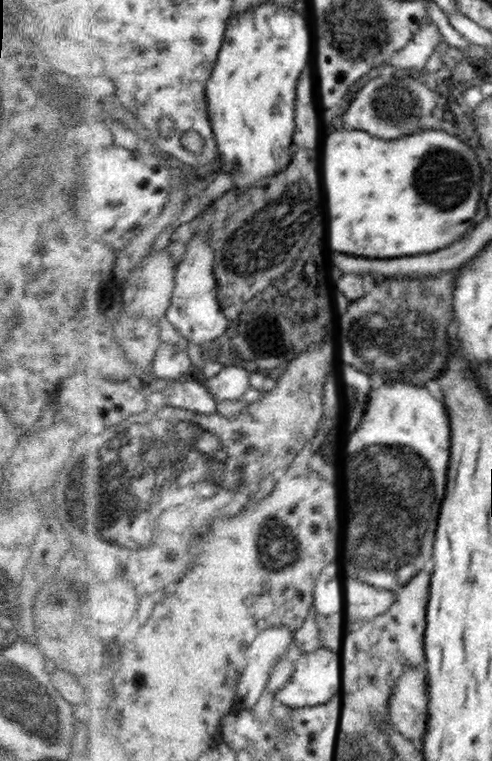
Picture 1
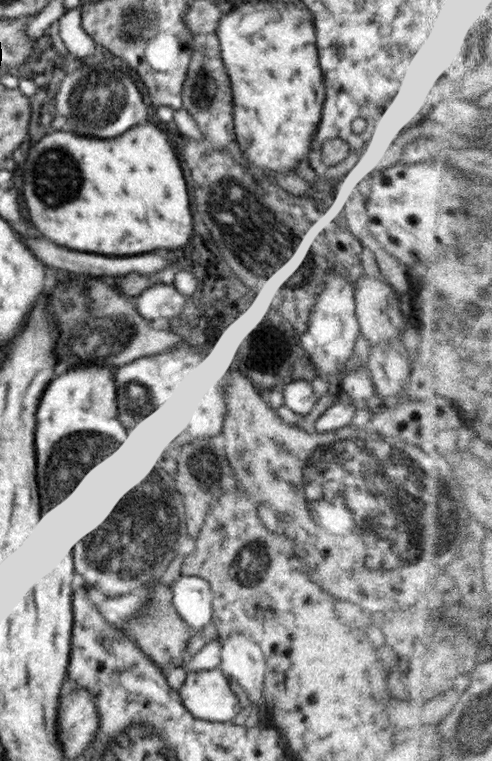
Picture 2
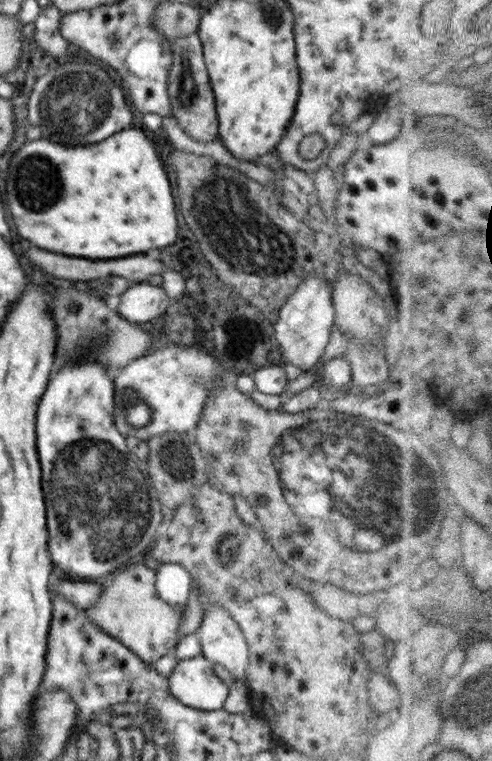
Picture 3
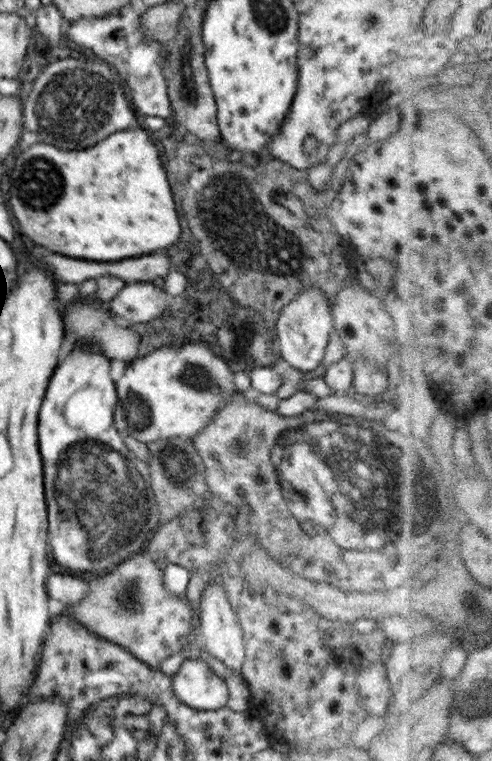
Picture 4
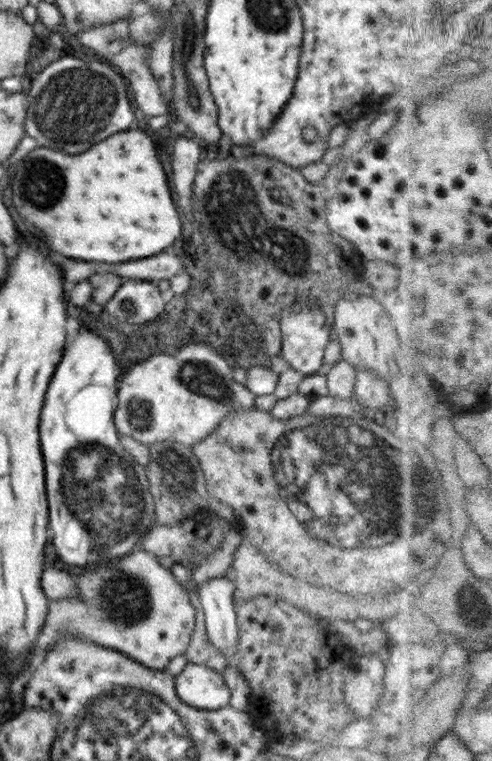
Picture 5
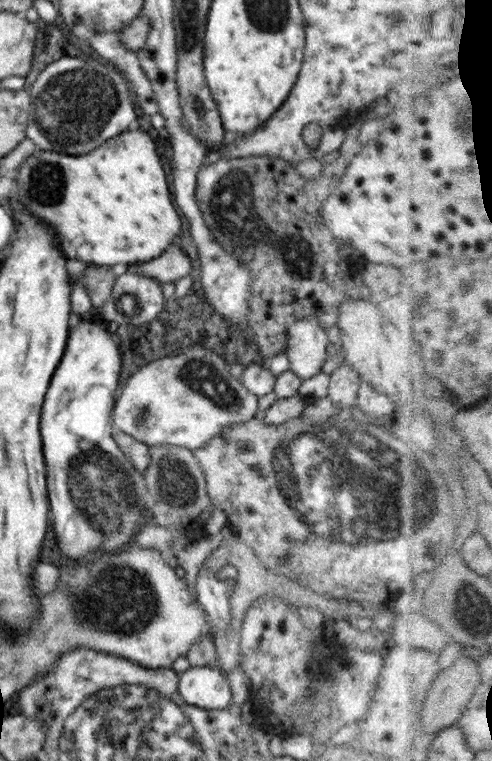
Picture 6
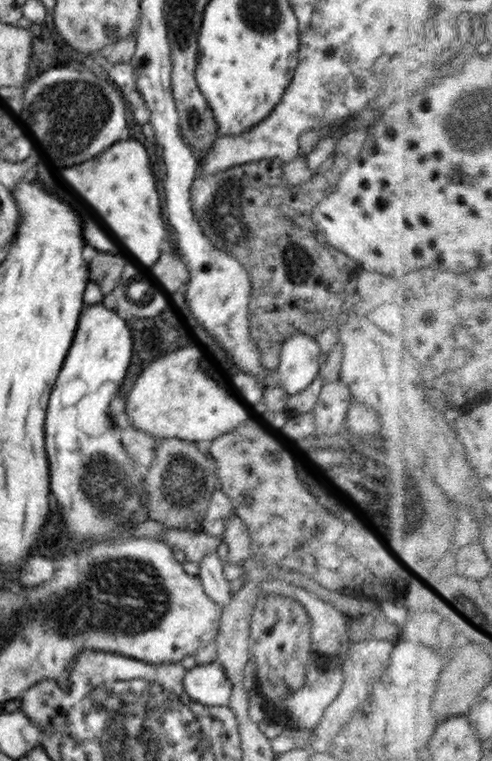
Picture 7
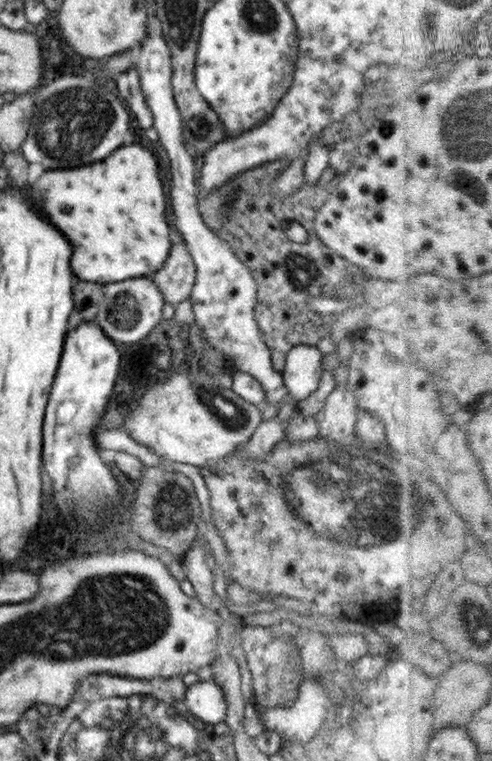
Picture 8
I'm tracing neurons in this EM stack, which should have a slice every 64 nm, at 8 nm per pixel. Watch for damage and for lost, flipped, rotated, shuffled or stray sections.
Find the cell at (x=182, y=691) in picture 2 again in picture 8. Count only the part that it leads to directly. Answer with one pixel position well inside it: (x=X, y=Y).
(x=206, y=699)

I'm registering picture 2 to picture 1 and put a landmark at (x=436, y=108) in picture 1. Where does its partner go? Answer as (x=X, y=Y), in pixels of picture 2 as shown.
(x=61, y=104)

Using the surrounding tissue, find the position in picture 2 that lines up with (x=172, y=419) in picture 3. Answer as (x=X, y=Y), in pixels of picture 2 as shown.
(x=200, y=433)

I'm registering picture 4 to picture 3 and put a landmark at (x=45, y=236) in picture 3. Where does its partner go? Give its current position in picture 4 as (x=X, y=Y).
(x=45, y=236)

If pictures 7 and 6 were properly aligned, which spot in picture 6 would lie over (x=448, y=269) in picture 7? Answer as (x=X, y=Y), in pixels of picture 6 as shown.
(x=455, y=262)

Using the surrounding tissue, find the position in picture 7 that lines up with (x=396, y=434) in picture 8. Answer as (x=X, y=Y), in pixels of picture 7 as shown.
(x=389, y=433)

